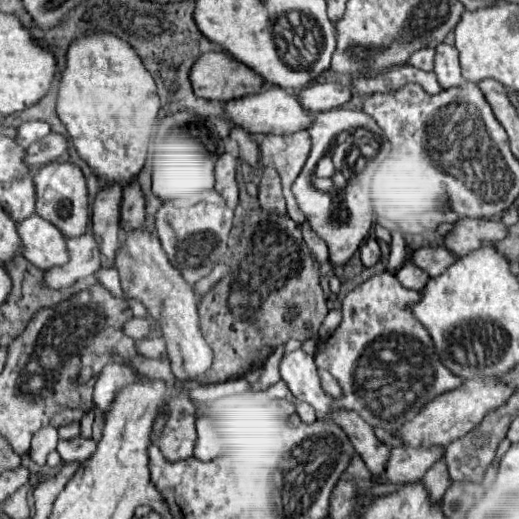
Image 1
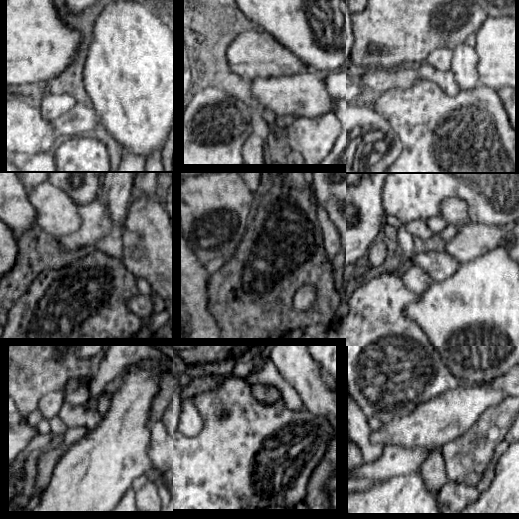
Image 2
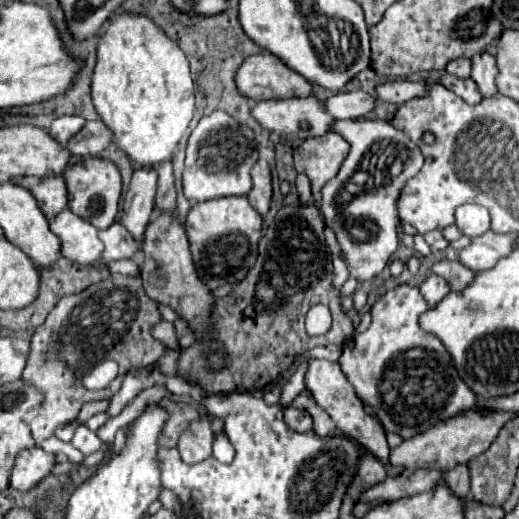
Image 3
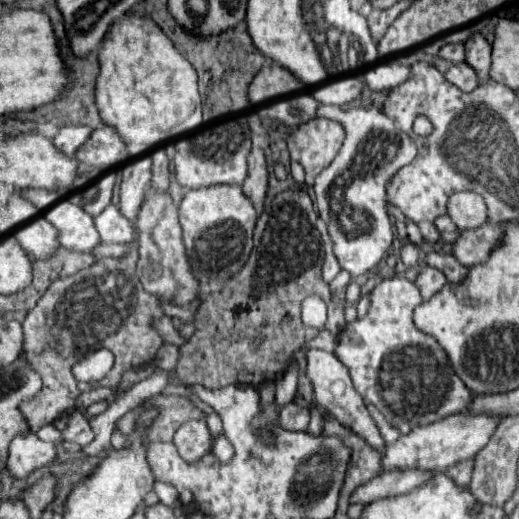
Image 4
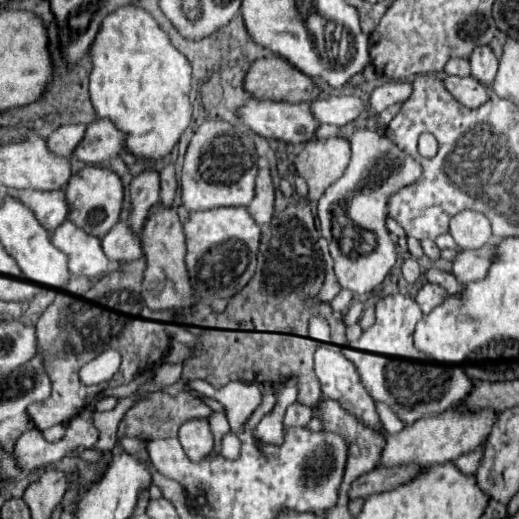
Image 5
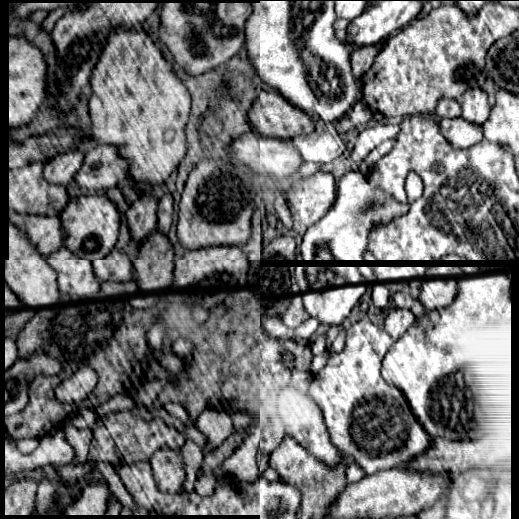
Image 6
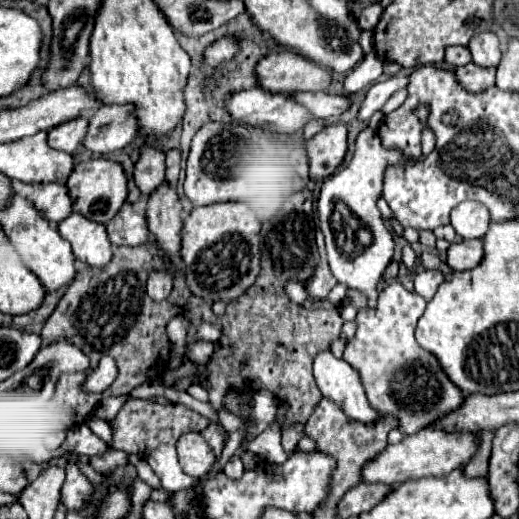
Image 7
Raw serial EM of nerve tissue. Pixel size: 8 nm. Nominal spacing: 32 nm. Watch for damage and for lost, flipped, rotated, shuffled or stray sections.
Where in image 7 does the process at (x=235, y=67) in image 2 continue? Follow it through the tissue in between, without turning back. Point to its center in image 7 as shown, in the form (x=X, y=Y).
(x=280, y=72)

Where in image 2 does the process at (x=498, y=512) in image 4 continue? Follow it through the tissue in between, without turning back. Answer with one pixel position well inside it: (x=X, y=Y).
(x=452, y=499)

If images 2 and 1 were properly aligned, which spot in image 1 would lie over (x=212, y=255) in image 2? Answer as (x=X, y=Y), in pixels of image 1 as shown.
(x=197, y=277)

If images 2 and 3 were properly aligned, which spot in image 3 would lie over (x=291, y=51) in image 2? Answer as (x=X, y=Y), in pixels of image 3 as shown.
(x=295, y=74)

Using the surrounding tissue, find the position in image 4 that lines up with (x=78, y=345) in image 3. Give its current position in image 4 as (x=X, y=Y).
(x=71, y=331)

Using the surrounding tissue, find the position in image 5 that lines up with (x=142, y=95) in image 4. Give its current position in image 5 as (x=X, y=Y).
(x=135, y=89)

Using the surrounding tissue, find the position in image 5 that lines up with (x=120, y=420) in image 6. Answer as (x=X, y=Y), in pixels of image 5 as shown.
(x=145, y=399)

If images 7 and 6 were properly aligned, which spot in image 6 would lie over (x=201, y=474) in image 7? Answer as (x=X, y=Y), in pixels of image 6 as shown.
(x=174, y=493)

